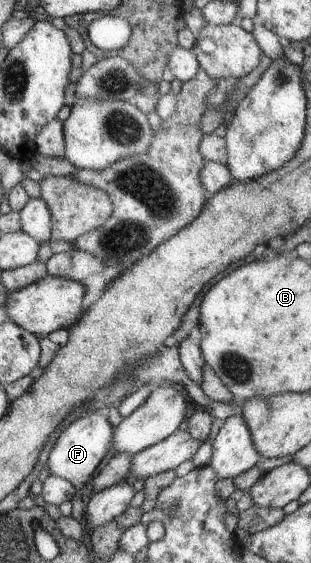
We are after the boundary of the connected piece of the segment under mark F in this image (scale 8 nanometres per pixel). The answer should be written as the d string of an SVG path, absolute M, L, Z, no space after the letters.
M86 412L58 436L56 444L49 452L48 472L70 481L76 492L84 488L94 477L96 468L104 460L108 450L112 448L113 432L113 426L110 425L106 413Z

